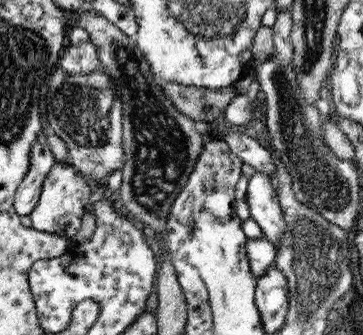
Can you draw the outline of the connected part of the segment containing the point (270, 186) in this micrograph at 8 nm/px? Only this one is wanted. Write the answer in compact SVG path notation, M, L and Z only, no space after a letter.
M255 172L247 188L250 217L260 225L266 241L276 247L287 229L279 197L270 176Z

